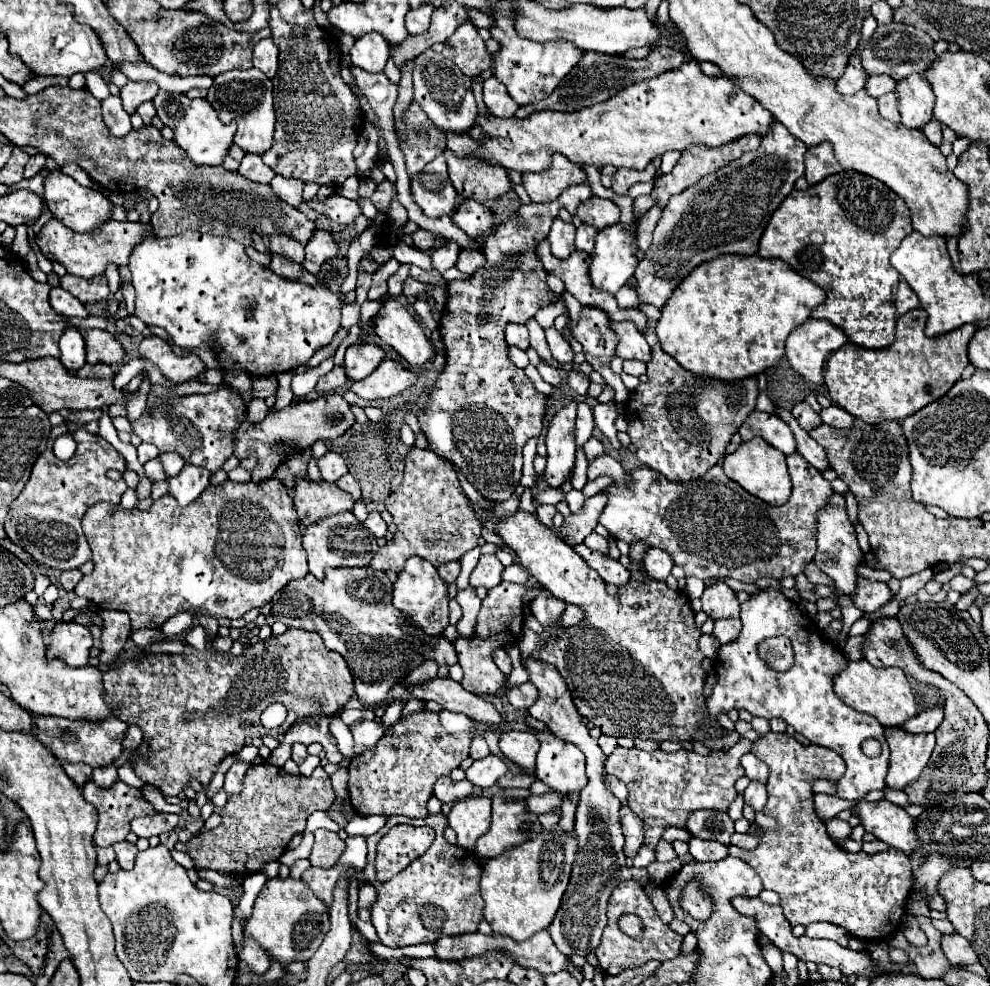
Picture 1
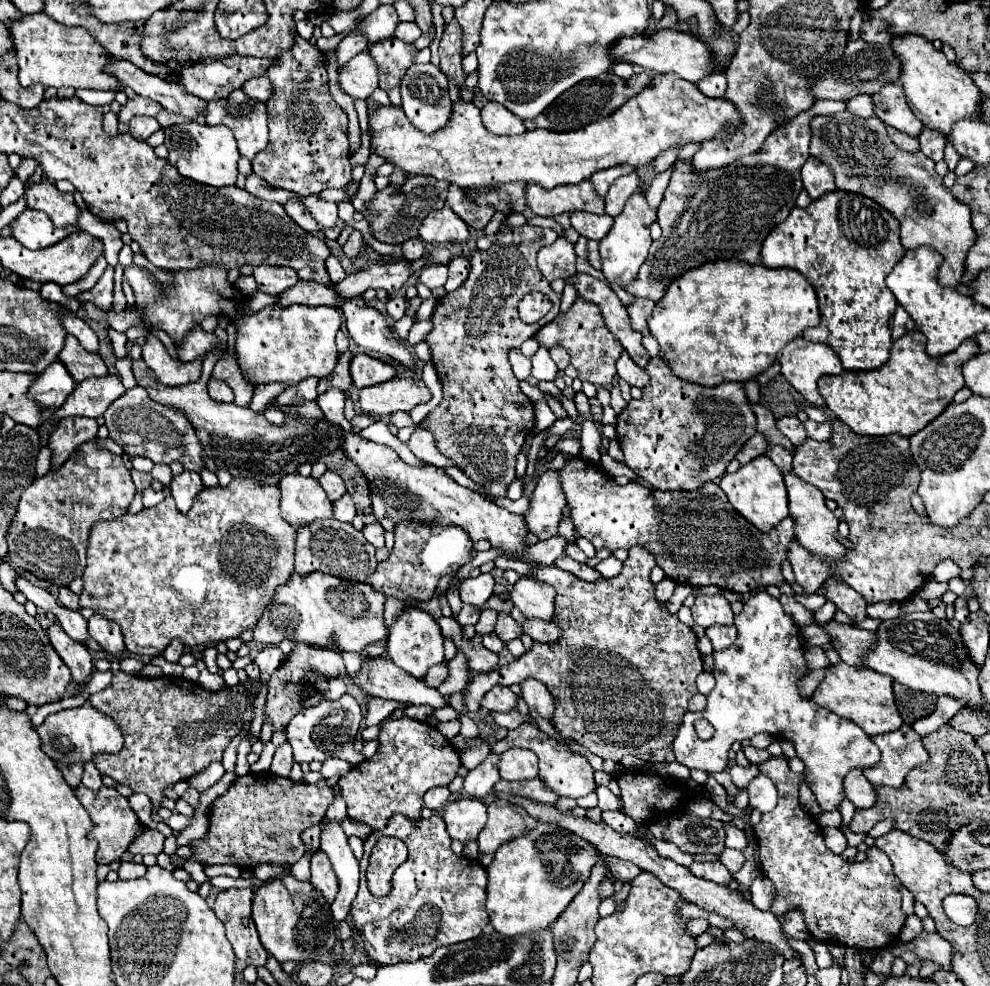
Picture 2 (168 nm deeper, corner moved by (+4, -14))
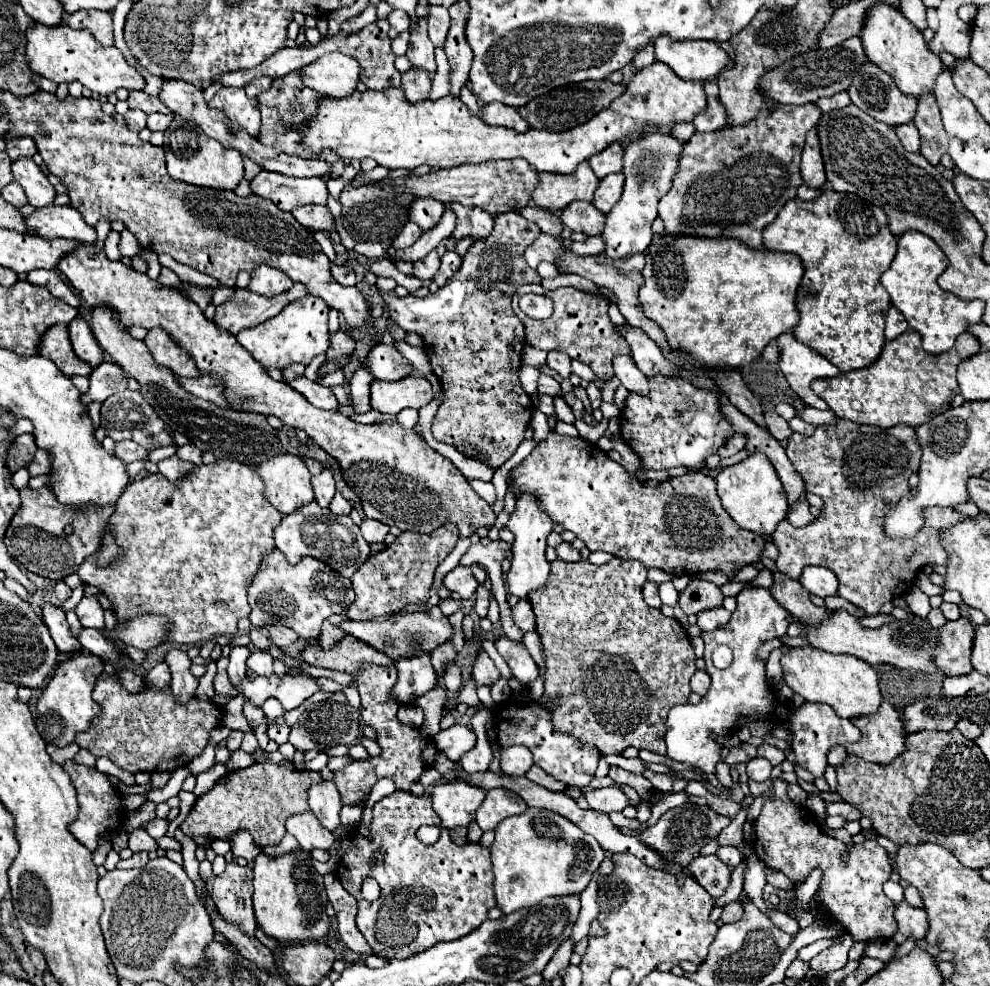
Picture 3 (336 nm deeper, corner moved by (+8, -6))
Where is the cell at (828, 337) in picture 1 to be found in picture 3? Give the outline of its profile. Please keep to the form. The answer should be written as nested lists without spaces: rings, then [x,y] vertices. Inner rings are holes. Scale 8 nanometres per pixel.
[[[783,333],[777,337],[779,343],[779,367],[789,383],[789,387],[805,401],[805,405],[811,405],[815,409],[829,409],[825,401],[821,401],[811,391],[811,381],[835,377],[839,375],[839,369],[823,359],[819,353],[811,351],[807,345],[793,339],[791,333]]]

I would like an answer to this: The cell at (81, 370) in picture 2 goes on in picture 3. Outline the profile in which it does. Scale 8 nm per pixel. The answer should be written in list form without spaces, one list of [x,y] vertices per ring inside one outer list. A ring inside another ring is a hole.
[[[57,323],[55,327],[49,327],[49,331],[45,331],[41,335],[37,353],[41,357],[51,359],[65,377],[91,373],[91,367],[87,367],[87,363],[79,361],[79,357],[71,351],[71,341],[69,341],[65,323]]]

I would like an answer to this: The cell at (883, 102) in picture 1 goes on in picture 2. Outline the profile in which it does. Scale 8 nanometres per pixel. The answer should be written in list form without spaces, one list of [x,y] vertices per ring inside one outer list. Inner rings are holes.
[[[887,125],[887,133],[889,133],[891,141],[893,141],[899,149],[903,149],[903,151],[919,151],[919,141],[917,141],[917,139],[911,139],[911,137],[907,137],[905,133],[901,133],[901,131],[897,131],[897,129],[893,129],[893,127],[889,127],[889,125]]]

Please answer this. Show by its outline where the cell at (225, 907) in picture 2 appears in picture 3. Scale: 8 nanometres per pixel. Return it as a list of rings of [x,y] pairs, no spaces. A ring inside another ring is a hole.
[[[235,861],[227,863],[227,869],[213,879],[211,897],[229,923],[237,925],[243,933],[255,935],[255,915],[251,905],[253,895],[253,871],[247,865]]]

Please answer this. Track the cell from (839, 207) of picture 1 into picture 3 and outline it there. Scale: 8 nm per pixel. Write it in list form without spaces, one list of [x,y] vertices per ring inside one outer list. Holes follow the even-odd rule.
[[[827,189],[813,201],[793,199],[785,203],[775,223],[763,233],[763,241],[769,251],[799,255],[807,269],[807,293],[797,293],[795,299],[799,311],[799,323],[793,329],[795,339],[823,355],[839,371],[875,363],[885,343],[885,311],[891,307],[879,277],[897,253],[897,239],[889,231],[883,209],[857,195]]]

